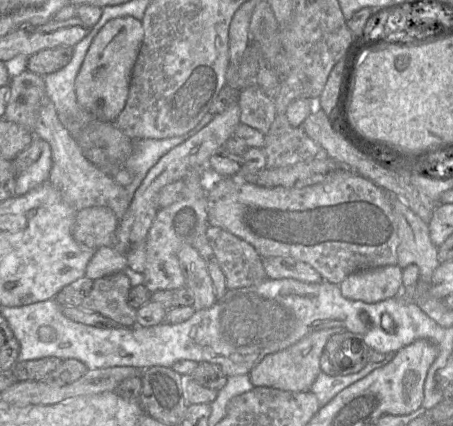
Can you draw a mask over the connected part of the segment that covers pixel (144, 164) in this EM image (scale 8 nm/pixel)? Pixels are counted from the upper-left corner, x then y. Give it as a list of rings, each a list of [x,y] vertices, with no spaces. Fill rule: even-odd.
[[[206,113],[199,123],[187,133],[164,139],[140,139],[133,140],[132,151],[127,160],[123,163],[132,175],[132,182],[126,186],[129,196],[132,198],[139,188],[149,170],[172,148],[182,144],[205,127],[214,117],[212,113]]]

